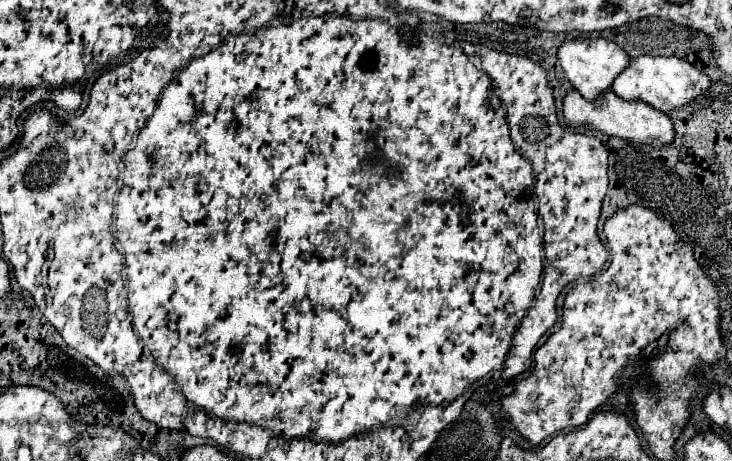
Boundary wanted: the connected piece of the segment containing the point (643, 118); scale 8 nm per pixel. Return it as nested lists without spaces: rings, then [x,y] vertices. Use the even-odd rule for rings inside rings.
[[[568,90],[562,104],[564,104],[564,118],[568,120],[570,126],[586,126],[586,128],[594,128],[604,134],[610,134],[610,136],[628,138],[634,142],[646,142],[652,146],[668,144],[674,138],[672,122],[668,120],[664,112],[656,108],[648,108],[648,104],[644,104],[642,100],[634,100],[634,102],[620,100],[612,90],[608,90],[602,98],[596,98],[596,102],[584,100],[576,90]]]

